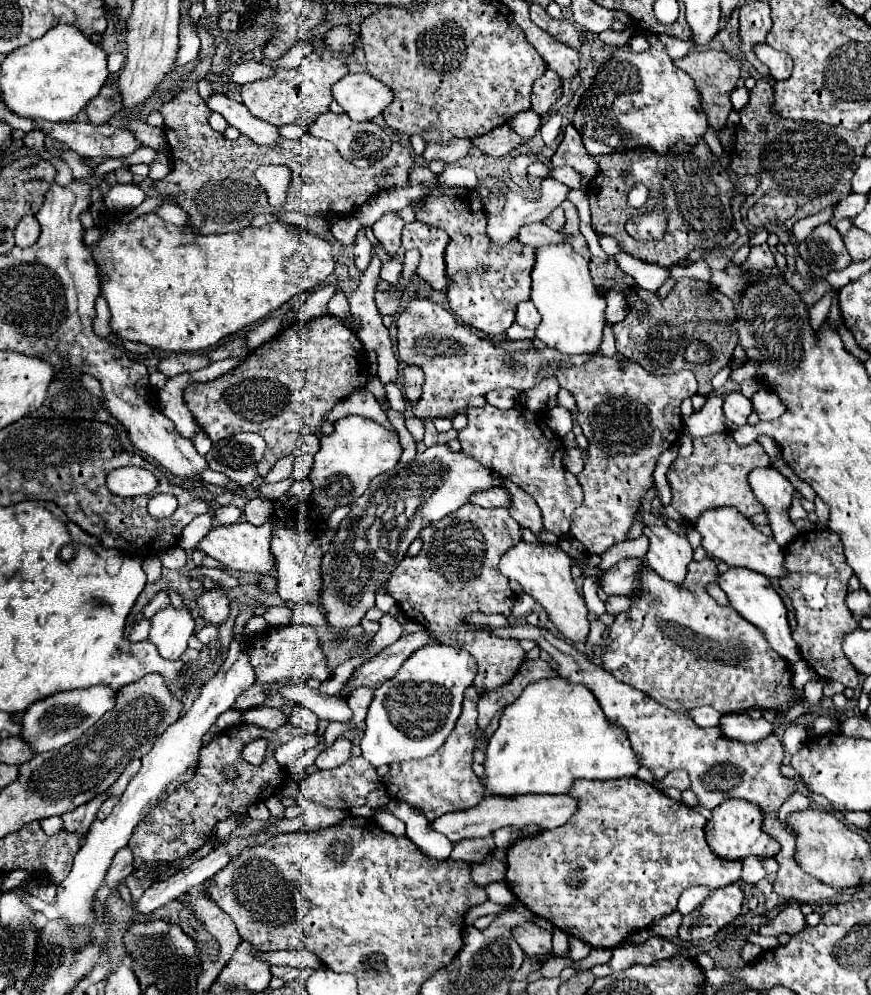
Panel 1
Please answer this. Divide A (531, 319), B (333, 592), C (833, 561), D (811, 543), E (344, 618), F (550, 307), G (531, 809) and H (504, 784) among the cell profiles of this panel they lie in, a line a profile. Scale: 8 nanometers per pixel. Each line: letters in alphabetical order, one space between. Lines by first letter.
A
B E
C D
F
G
H

